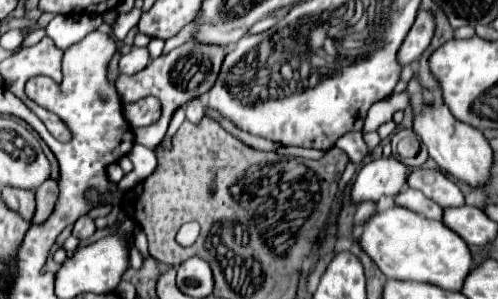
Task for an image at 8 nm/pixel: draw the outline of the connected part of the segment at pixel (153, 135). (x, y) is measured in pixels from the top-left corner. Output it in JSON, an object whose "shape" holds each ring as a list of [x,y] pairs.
{"shape":[[[190,40],[190,42],[182,44],[180,48],[174,48],[170,54],[164,54],[164,56],[152,60],[138,74],[132,74],[132,76],[120,74],[118,80],[116,80],[116,90],[118,90],[118,94],[124,102],[134,102],[134,100],[140,100],[144,96],[156,96],[162,102],[160,120],[154,122],[154,126],[134,128],[134,142],[138,142],[146,148],[154,148],[164,138],[174,110],[178,106],[184,106],[188,100],[192,100],[196,96],[204,96],[212,88],[212,84],[216,82],[216,76],[220,72],[220,64],[222,64],[226,52],[228,52],[226,48],[196,44],[196,42]]]}

